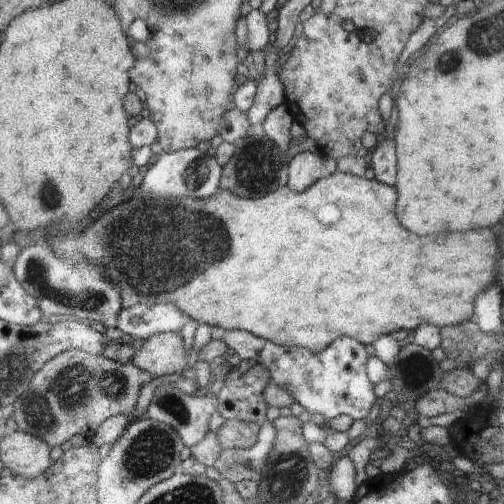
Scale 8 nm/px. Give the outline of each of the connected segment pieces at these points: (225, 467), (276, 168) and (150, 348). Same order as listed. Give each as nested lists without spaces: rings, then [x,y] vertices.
[[[266,420],[260,425],[260,432],[256,444],[247,449],[225,449],[218,460],[216,469],[221,476],[237,483],[251,480],[255,483],[265,479],[266,458],[276,440],[276,428],[272,422]]]
[[[246,136],[235,142],[231,160],[223,167],[223,177],[220,190],[232,190],[240,198],[259,199],[275,191],[280,186],[278,180],[284,164],[280,148],[266,138]]]
[[[182,333],[149,338],[134,357],[136,366],[156,377],[182,374],[188,369],[188,348]]]

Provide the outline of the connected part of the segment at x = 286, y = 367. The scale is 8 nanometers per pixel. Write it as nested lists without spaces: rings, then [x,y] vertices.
[[[337,337],[337,340],[328,348],[317,352],[308,350],[306,346],[289,348],[278,343],[266,341],[260,351],[258,360],[269,369],[271,382],[286,388],[295,402],[301,404],[306,412],[318,414],[325,421],[332,420],[340,414],[348,414],[353,420],[366,419],[372,404],[372,384],[366,378],[366,352],[365,344],[350,337]]]

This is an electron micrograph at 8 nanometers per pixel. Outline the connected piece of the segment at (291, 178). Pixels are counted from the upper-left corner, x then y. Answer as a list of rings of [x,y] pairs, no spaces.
[[[300,152],[288,162],[288,183],[290,190],[302,191],[310,188],[326,170],[322,164],[323,157],[318,153]]]

